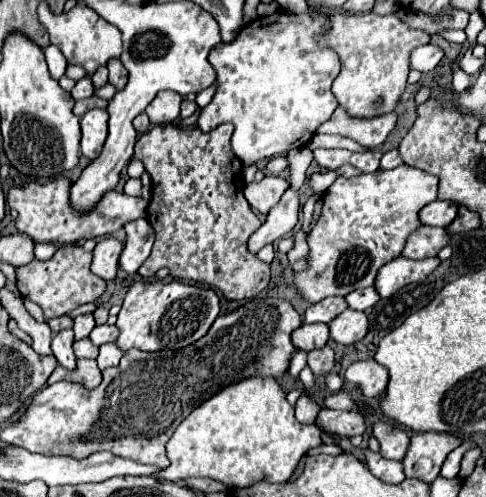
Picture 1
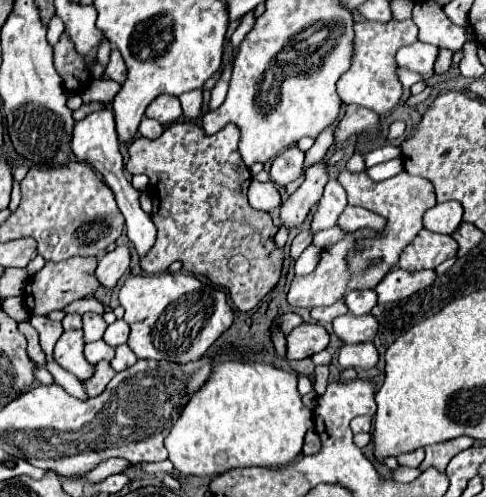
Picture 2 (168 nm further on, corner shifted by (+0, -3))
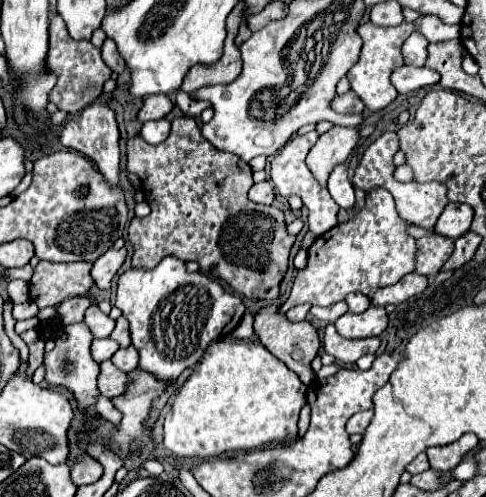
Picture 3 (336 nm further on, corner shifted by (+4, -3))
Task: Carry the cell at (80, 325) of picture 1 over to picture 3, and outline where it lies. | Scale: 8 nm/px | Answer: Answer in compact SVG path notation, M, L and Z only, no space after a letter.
M91 305L85 313L85 323L91 329L93 337L109 337L111 331L115 329L115 321L105 315L97 305Z

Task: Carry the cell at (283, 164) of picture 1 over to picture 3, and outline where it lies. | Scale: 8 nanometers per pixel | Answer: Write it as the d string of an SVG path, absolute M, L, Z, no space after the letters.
M309 131L307 135L295 135L271 161L271 181L277 187L279 195L289 197L289 195L299 195L303 205L309 209L309 231L315 233L317 237L323 235L325 231L333 229L337 225L337 203L331 199L327 187L319 185L319 181L313 177L313 173L309 171L305 157L309 153L309 149L315 145L315 141L319 139L317 131Z

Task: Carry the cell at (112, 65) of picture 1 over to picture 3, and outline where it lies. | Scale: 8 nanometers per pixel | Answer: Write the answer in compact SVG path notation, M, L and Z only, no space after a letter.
M105 39L103 47L101 47L101 53L103 53L103 61L107 63L107 67L111 67L113 73L123 73L123 71L125 71L123 57L119 55L113 39Z

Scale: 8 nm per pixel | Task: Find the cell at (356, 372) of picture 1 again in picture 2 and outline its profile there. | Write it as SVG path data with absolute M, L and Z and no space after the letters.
M359 343L359 345L343 345L339 353L341 367L361 367L373 369L379 361L379 353L373 343Z

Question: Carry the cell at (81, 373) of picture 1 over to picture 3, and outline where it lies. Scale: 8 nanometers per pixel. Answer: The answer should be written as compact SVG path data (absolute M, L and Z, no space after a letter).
M111 361L101 363L101 375L99 375L99 391L105 397L119 397L123 391L127 391L129 375L119 371Z

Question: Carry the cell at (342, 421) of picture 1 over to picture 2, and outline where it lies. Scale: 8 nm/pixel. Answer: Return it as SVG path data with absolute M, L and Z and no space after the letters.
M361 415L361 417L355 417L351 421L351 431L353 433L365 433L371 429L371 417L369 415Z

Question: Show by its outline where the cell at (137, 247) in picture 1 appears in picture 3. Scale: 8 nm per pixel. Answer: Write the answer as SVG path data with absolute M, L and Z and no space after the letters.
M91 103L83 111L73 115L71 119L67 119L61 133L59 133L59 141L63 147L75 149L75 151L87 155L111 185L115 185L115 187L119 185L119 159L121 159L119 129L117 129L115 113L107 105Z

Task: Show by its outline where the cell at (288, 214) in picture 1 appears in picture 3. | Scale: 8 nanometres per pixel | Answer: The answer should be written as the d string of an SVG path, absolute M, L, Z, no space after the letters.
M333 125L327 133L319 137L319 141L309 151L307 165L321 185L327 185L333 167L349 157L357 141L359 141L357 127L339 127L339 125Z

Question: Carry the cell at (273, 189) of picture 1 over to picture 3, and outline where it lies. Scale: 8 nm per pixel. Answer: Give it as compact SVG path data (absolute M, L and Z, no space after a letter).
M263 181L263 183L255 183L249 191L249 199L255 201L255 203L263 203L263 205L271 205L273 199L275 199L275 193L273 193L273 187L269 181Z

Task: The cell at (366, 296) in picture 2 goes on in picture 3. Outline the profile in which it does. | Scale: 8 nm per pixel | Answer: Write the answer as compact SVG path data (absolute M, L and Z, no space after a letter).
M349 293L349 295L345 297L345 301L347 301L347 305L349 305L349 311L351 311L351 313L363 313L365 309L369 309L369 307L371 307L369 297L367 297L367 295L363 295L363 293Z

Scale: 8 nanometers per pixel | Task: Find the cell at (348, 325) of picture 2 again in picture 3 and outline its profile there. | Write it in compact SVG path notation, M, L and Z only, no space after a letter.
M369 307L367 311L355 315L345 313L335 321L335 327L341 337L347 339L363 339L363 337L377 337L385 331L389 319L385 307Z

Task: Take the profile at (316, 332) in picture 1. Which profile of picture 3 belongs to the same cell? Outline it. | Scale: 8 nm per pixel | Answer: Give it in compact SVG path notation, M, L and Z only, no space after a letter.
M273 303L273 305L267 305L257 311L255 325L253 325L255 335L275 357L279 357L291 371L295 371L305 385L311 385L313 377L315 377L313 369L311 369L311 361L317 355L319 345L321 345L319 337L317 337L317 329L311 325L311 321L299 321L299 323L289 321L283 313L279 313L279 307L281 307L281 303Z

